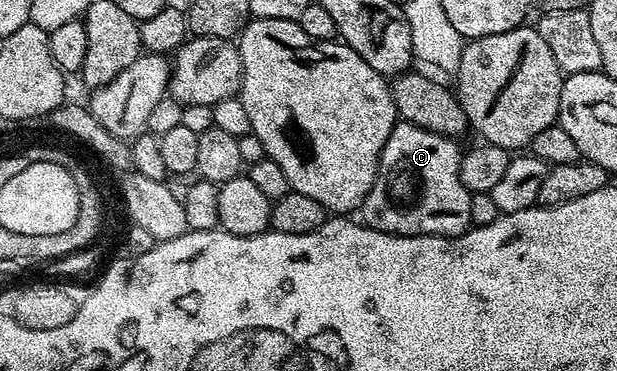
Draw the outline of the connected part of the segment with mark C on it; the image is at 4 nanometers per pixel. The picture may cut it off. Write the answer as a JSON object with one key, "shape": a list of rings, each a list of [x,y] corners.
{"shape":[[[396,124],[379,156],[377,179],[361,206],[362,224],[382,233],[395,233],[398,237],[457,237],[472,228],[469,203],[472,193],[459,181],[461,150],[458,140],[430,133],[416,125]]]}

